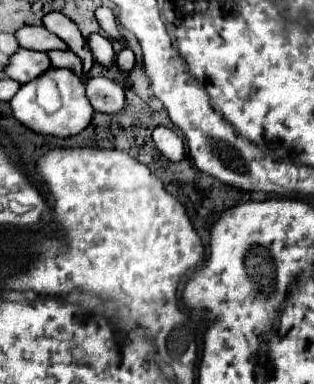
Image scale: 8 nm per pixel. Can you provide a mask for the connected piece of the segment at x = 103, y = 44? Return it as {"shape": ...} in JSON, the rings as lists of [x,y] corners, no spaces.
{"shape":[[[91,34],[91,36],[87,38],[87,42],[89,42],[89,48],[91,48],[91,52],[93,52],[93,58],[95,58],[99,64],[109,66],[109,64],[115,60],[113,46],[111,46],[111,42],[109,42],[105,36],[101,36],[101,34]]]}

